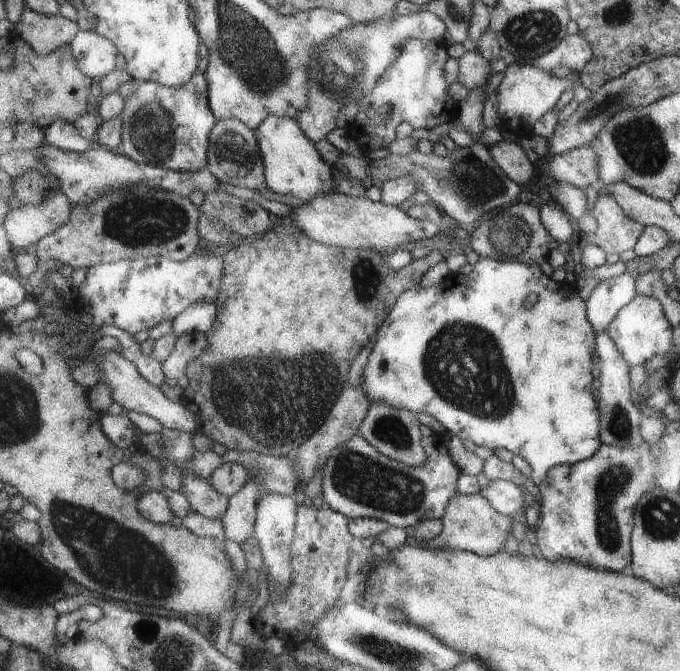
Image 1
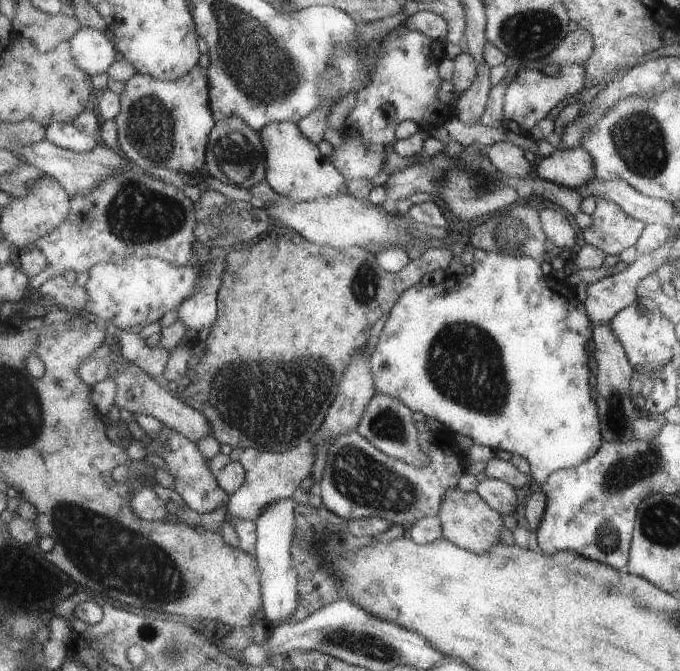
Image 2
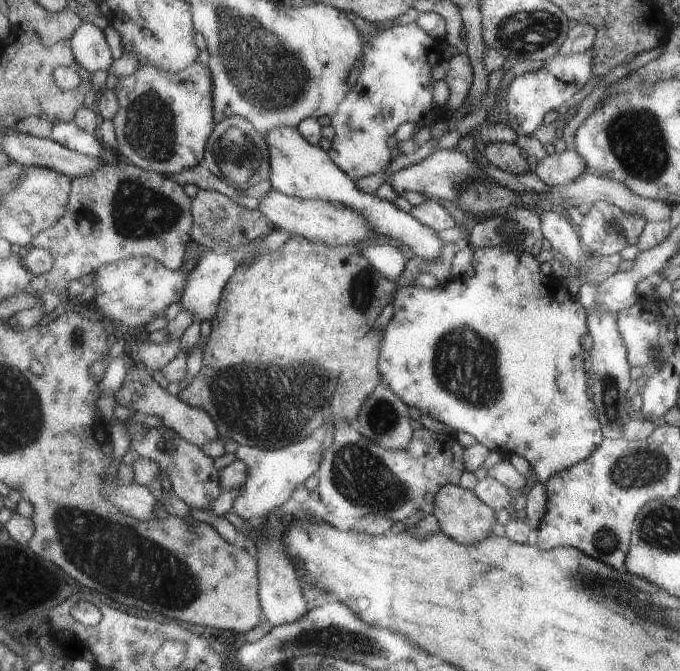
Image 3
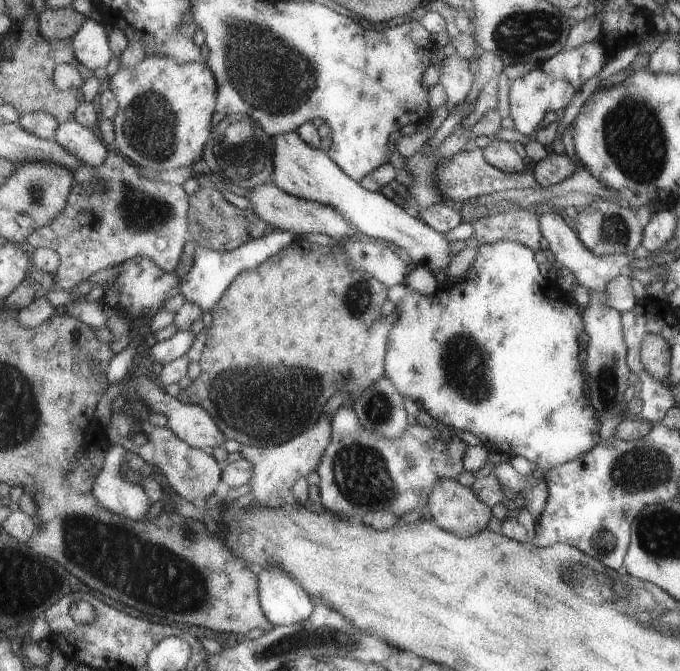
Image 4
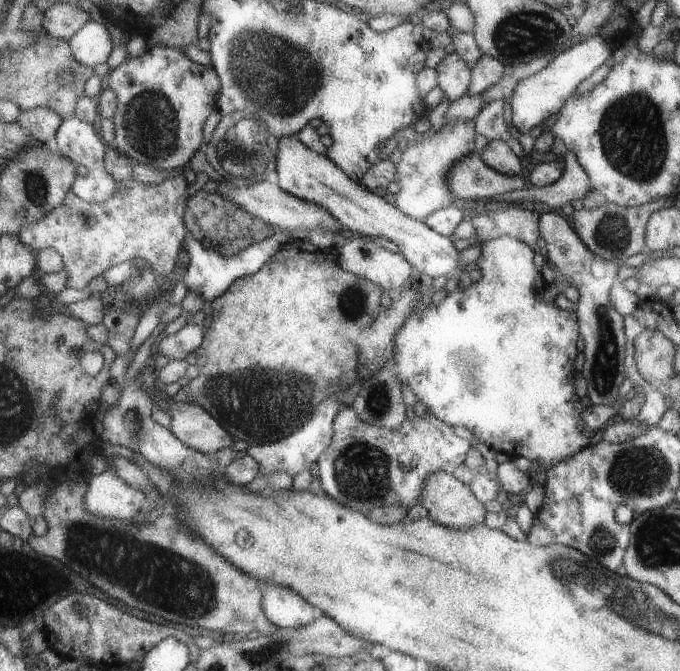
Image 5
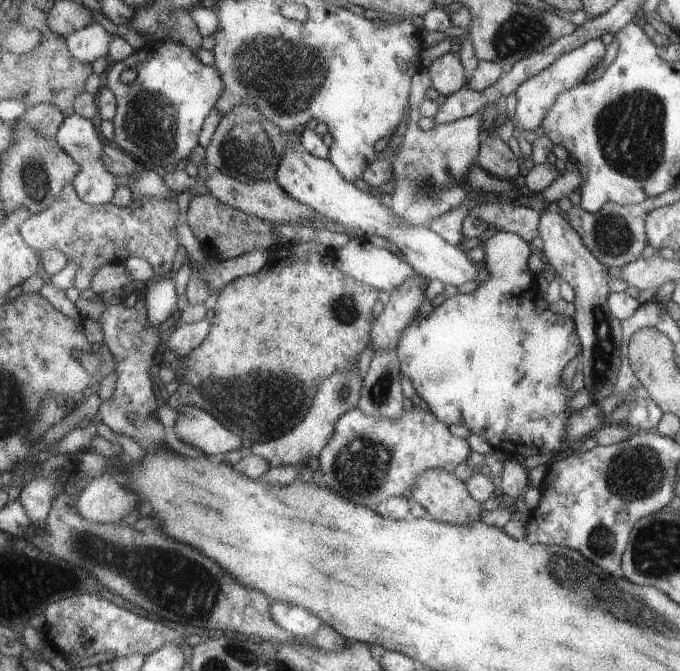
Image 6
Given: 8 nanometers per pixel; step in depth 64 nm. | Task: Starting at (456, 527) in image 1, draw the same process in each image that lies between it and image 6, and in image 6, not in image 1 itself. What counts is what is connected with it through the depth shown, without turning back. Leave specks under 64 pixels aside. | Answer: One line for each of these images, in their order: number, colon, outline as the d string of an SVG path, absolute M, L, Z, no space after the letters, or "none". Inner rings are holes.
2: M449 490L447 498L441 506L439 518L443 522L443 540L457 544L459 548L477 552L477 554L485 554L491 552L493 546L497 546L501 542L501 532L505 528L505 520L503 514L495 508L489 506L489 502L485 498L481 498L479 492L463 492L463 490Z
3: M447 484L439 494L437 494L437 508L435 514L441 522L443 534L447 534L449 538L455 538L457 542L461 542L463 546L475 546L481 540L487 540L493 534L493 526L497 522L497 514L495 508L491 508L489 504L485 504L475 490L467 490L463 486L453 486Z
4: M445 478L433 488L433 494L429 496L429 514L437 526L461 538L485 532L493 520L491 508L477 498L473 488L463 486L453 478Z
5: M433 472L433 476L429 476L429 482L425 484L425 488L421 490L419 504L429 512L429 518L445 524L445 526L453 526L453 528L477 528L479 524L485 524L485 518L489 516L487 508L473 496L473 490L469 484L461 482L455 478L455 474L447 474L447 472Z
6: M427 470L417 482L417 488L413 490L413 502L419 502L427 510L427 516L447 524L465 526L465 524L481 522L485 516L481 502L473 498L473 494L467 488L467 482L449 470Z

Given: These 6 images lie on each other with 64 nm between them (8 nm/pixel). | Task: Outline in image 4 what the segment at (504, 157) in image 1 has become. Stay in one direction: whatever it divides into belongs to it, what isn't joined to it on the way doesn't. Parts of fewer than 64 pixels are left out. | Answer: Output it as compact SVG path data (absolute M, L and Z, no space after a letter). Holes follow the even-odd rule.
M491 140L491 144L483 150L485 160L489 166L505 172L505 174L525 174L525 160L513 148L513 144L503 140Z

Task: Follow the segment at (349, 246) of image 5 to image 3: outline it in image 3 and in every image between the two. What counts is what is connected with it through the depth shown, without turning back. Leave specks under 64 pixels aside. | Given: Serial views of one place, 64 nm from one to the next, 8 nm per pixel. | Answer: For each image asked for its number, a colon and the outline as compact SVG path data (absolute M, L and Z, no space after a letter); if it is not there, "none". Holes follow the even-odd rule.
3: M365 242L365 244L359 244L359 248L363 250L371 266L381 272L383 278L399 280L409 266L409 260L399 250L399 244L393 244L393 242L369 242L367 244Z
4: M353 238L345 240L343 248L349 258L349 268L363 270L371 274L387 288L395 288L407 282L409 266L403 256L399 256L391 246L383 240L369 240L369 238Z

